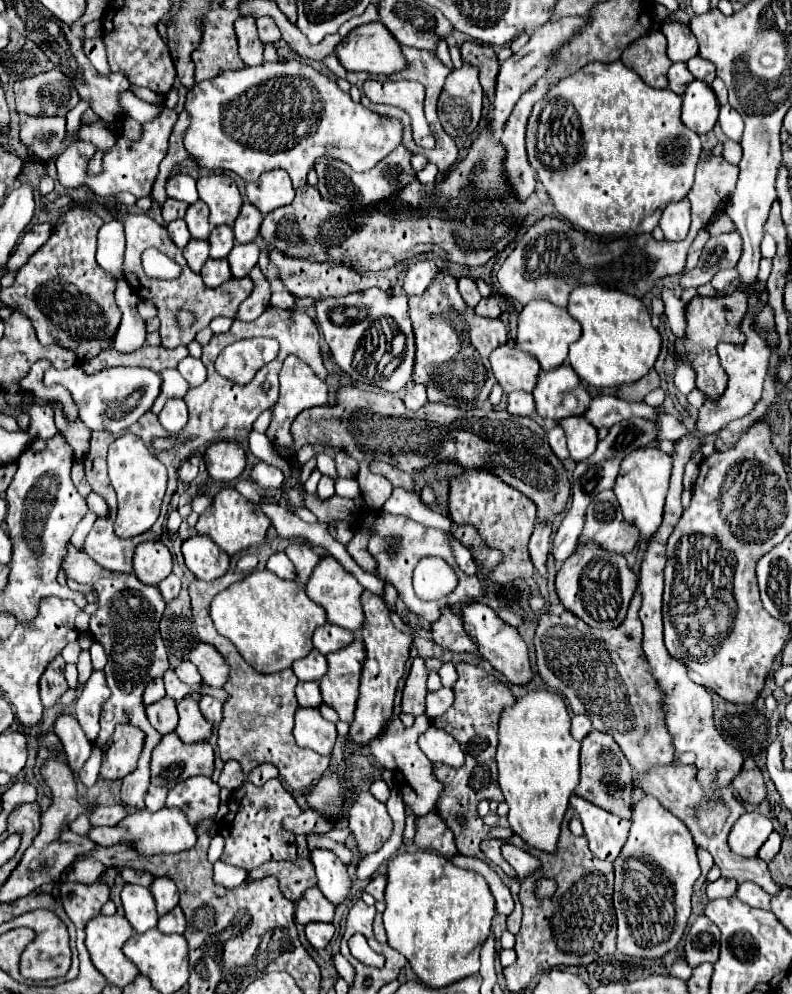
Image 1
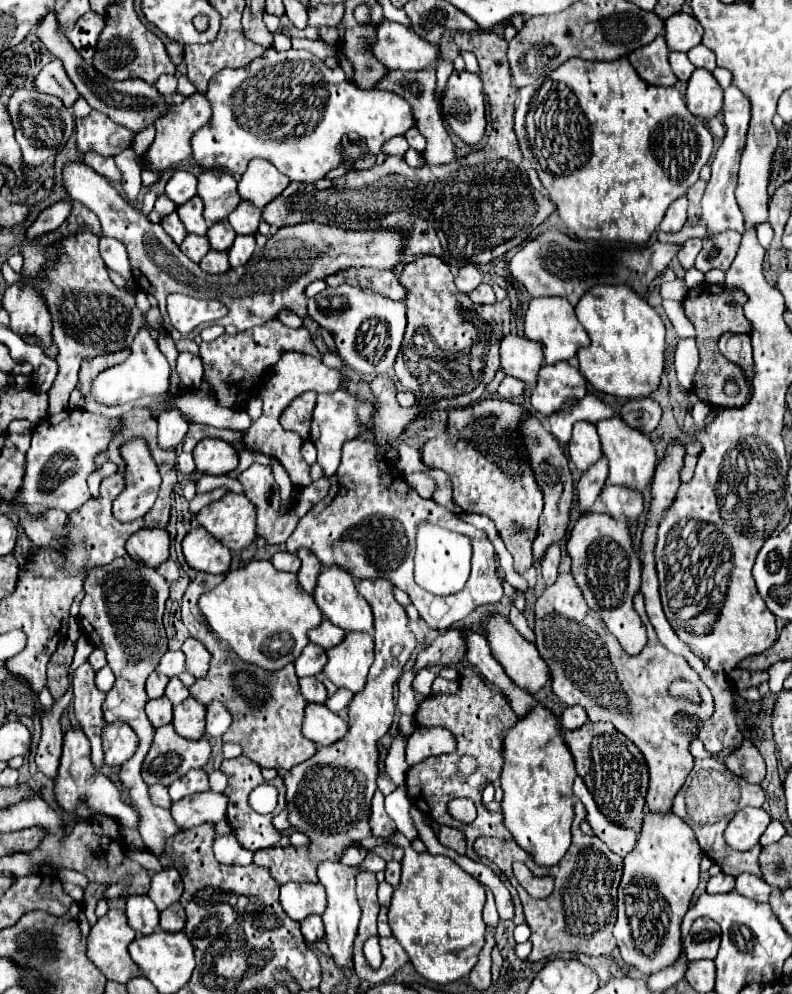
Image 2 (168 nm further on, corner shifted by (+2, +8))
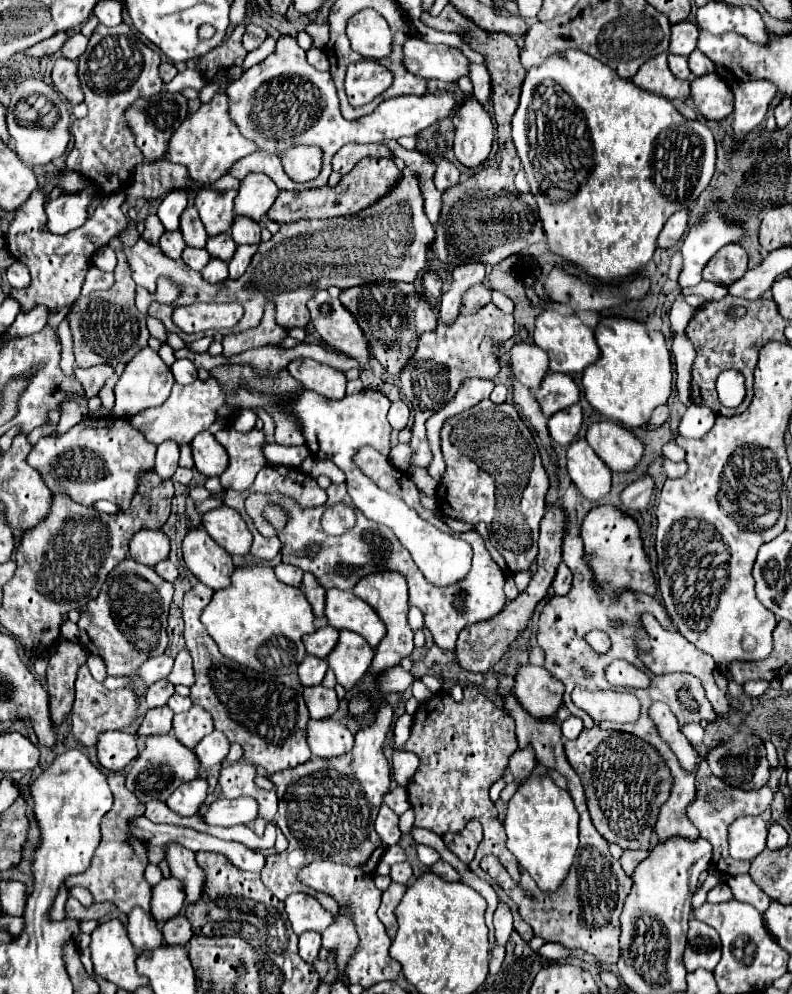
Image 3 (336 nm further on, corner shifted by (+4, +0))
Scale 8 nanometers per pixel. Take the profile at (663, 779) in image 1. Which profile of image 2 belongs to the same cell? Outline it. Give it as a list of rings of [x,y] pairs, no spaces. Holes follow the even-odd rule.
[[[695,758],[693,770],[689,772],[689,778],[685,780],[685,786],[677,792],[673,798],[671,812],[677,814],[683,822],[687,822],[697,840],[701,850],[721,866],[725,874],[739,876],[743,872],[761,876],[759,868],[759,852],[761,848],[751,848],[747,852],[735,852],[729,848],[723,840],[725,832],[725,818],[733,818],[735,812],[739,812],[743,806],[762,807],[765,802],[765,792],[760,785],[749,784],[743,778],[737,778],[733,772],[727,770],[727,766],[719,758]]]

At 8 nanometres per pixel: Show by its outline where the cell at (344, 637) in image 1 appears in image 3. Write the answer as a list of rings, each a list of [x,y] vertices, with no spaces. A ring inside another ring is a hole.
[[[321,626],[313,634],[303,636],[303,644],[307,648],[307,654],[313,652],[331,652],[337,644],[339,632],[333,626]]]

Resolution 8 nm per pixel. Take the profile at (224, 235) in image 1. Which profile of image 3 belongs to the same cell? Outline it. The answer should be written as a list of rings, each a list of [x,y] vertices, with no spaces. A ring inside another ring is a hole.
[[[219,234],[219,236],[213,236],[207,240],[207,252],[213,256],[213,258],[219,258],[219,260],[225,260],[229,262],[235,254],[235,248],[237,244],[231,240],[229,234]]]

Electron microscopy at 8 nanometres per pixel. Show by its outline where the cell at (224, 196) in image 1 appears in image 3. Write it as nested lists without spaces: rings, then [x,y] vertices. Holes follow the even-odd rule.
[[[201,188],[195,198],[195,208],[205,224],[209,236],[217,236],[221,232],[231,230],[231,222],[235,220],[233,214],[233,200],[237,190],[213,190]]]

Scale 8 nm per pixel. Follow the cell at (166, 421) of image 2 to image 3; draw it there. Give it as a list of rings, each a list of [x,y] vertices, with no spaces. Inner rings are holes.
[[[163,442],[157,446],[157,458],[155,458],[155,472],[159,478],[171,480],[177,470],[179,460],[179,446],[175,442]]]

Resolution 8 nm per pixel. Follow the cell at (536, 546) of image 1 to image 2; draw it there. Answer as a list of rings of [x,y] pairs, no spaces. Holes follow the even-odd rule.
[[[559,544],[549,546],[549,550],[545,552],[545,558],[541,558],[541,574],[547,586],[551,586],[557,580],[557,568],[559,568],[559,560],[561,560],[561,552],[559,552]]]

